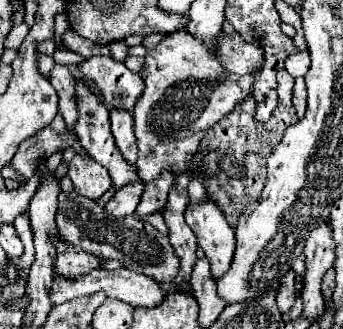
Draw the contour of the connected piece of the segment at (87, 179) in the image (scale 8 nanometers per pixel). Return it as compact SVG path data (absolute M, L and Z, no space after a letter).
M76 155L68 163L68 177L72 179L74 191L88 199L98 199L112 187L108 169L104 169L100 163L92 161L92 157L88 157L88 155L86 157Z

